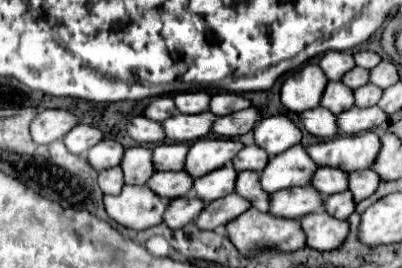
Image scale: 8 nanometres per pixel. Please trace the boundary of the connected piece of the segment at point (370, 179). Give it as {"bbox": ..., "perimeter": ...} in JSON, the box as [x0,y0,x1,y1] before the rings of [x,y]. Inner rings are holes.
{"bbox":[349,168,381,202],"perimeter":[[[371,168],[351,172],[351,176],[349,176],[349,190],[353,192],[355,202],[361,202],[361,200],[369,198],[379,188],[379,184],[381,184],[381,178]]]}

